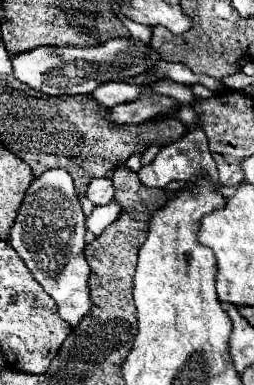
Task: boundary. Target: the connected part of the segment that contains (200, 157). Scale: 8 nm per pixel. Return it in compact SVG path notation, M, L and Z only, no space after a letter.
M194 129L194 131L188 131L184 135L184 139L162 147L158 151L158 155L154 157L154 161L150 165L144 165L138 171L138 175L140 175L142 183L146 183L146 187L164 187L164 185L168 185L174 179L186 183L194 182L197 180L198 174L203 172L208 175L215 187L221 185L220 181L218 181L219 175L216 163L208 148L207 137L200 129Z

